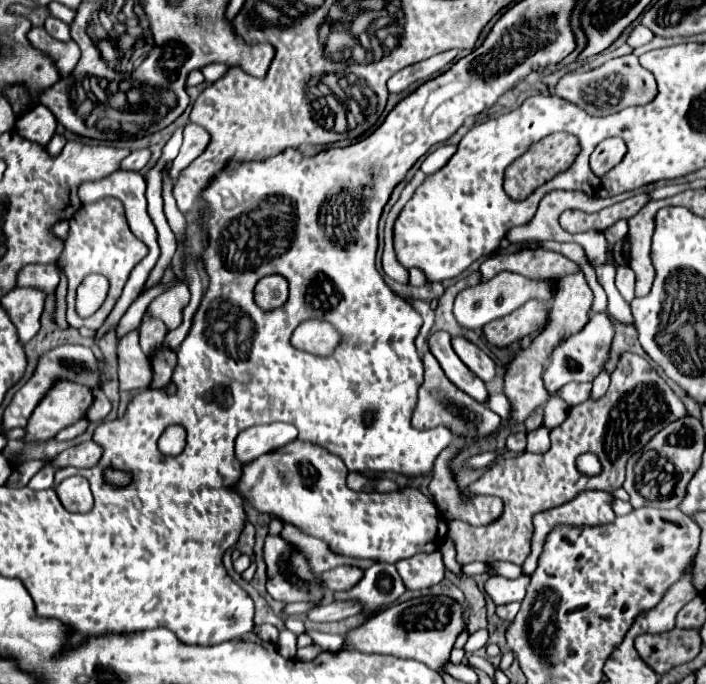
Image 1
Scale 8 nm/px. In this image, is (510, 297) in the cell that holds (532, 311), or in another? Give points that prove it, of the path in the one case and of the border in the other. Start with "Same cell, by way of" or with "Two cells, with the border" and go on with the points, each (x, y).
Two cells, with the border (481, 331), (485, 324), (512, 314), (515, 310), (522, 308), (523, 304), (526, 304), (529, 300), (537, 299), (544, 303), (550, 303)

